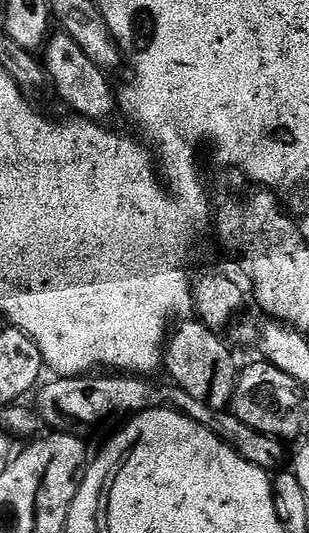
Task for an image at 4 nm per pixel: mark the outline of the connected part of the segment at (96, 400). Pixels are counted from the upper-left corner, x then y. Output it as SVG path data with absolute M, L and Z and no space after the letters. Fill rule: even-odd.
M77 376L74 378L53 377L53 382L45 381L35 391L34 409L40 416L41 423L49 431L57 434L72 434L75 438L87 439L88 434L96 434L100 426L111 418L123 419L125 416L141 414L147 410L161 409L162 403L167 409L178 410L190 420L202 424L214 432L232 449L237 450L247 462L269 472L276 472L284 465L284 442L272 438L269 434L258 432L236 419L236 415L227 409L211 410L202 400L194 400L190 392L181 386L167 384L160 390L156 382L150 382L146 376ZM104 377L104 378L100 378ZM160 398L164 402L160 402ZM49 426L49 427L48 427Z

